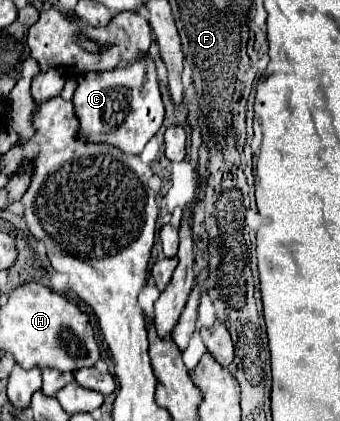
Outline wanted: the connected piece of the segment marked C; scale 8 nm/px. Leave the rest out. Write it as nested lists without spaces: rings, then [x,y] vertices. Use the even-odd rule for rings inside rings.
[[[140,57],[132,65],[114,71],[88,71],[76,77],[76,83],[72,103],[80,121],[78,139],[84,143],[106,143],[122,149],[126,155],[140,155],[164,119],[164,103],[156,95],[158,79],[152,57]]]

